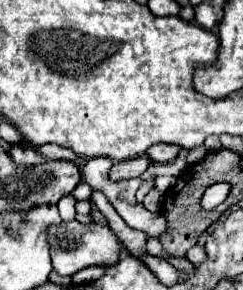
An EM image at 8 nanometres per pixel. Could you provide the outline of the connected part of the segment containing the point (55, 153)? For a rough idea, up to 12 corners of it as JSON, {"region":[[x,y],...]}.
{"region":[[41,145],[35,151],[45,159],[71,159],[83,165],[77,155],[57,145]]}

